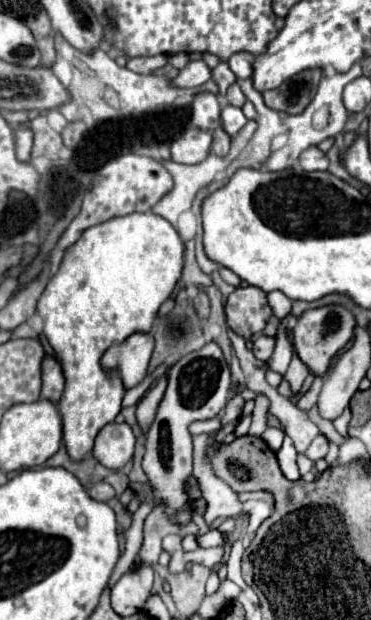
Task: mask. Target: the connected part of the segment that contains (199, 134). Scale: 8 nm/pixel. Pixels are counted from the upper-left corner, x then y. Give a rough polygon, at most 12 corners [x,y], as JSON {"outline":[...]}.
{"outline":[[191,128],[171,144],[171,158],[197,164],[211,150],[211,132]]}

